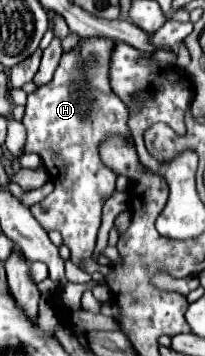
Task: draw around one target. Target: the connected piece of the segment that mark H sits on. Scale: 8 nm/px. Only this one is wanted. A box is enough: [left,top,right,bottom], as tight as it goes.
[23,37,131,265]

